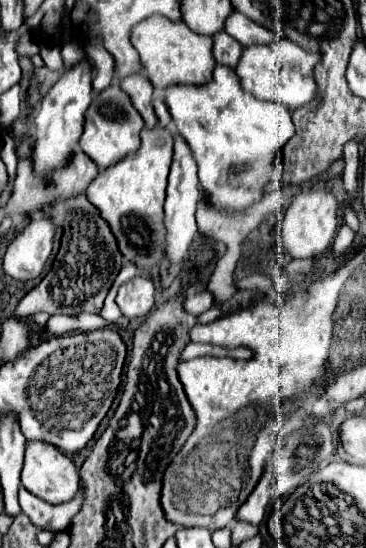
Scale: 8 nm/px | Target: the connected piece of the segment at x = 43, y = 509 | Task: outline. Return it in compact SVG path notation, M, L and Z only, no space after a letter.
M21 486L18 499L23 512L31 518L31 522L37 528L43 528L43 530L65 530L67 524L69 524L69 520L73 518L73 514L81 506L81 492L71 502L65 502L65 504L49 504L49 502L43 502L37 496L29 494Z

